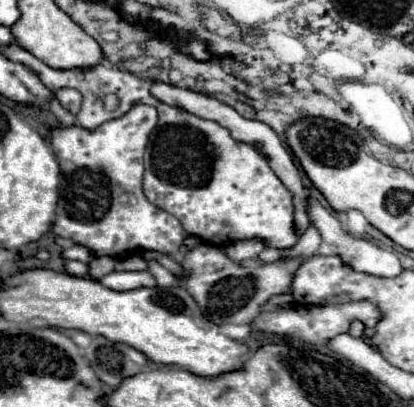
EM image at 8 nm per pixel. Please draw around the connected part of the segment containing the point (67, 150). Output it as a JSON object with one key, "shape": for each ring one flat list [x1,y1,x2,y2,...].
{"shape":[[138,103,124,117,108,121,92,133,88,133,86,129,80,129,80,125,52,131,50,143,60,161,60,169,64,177,64,183,60,189,60,203,56,207,56,221,52,225,54,235,72,239,78,245,88,247,90,251,94,251,96,257,102,257,102,255,128,257,136,251,158,251,164,255,180,253,182,237,184,237,184,229,180,221,168,211,156,209,142,193,144,145,148,143,148,133,156,127,156,121,158,121,156,109,150,105]]}

